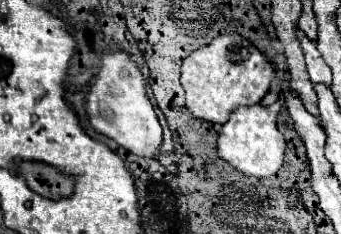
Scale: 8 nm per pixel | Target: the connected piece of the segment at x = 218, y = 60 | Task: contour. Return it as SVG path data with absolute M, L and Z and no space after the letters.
M218 36L210 44L198 48L182 62L182 86L186 92L186 108L194 118L224 124L240 106L258 104L270 88L274 78L274 66L254 48L248 40L240 36Z

